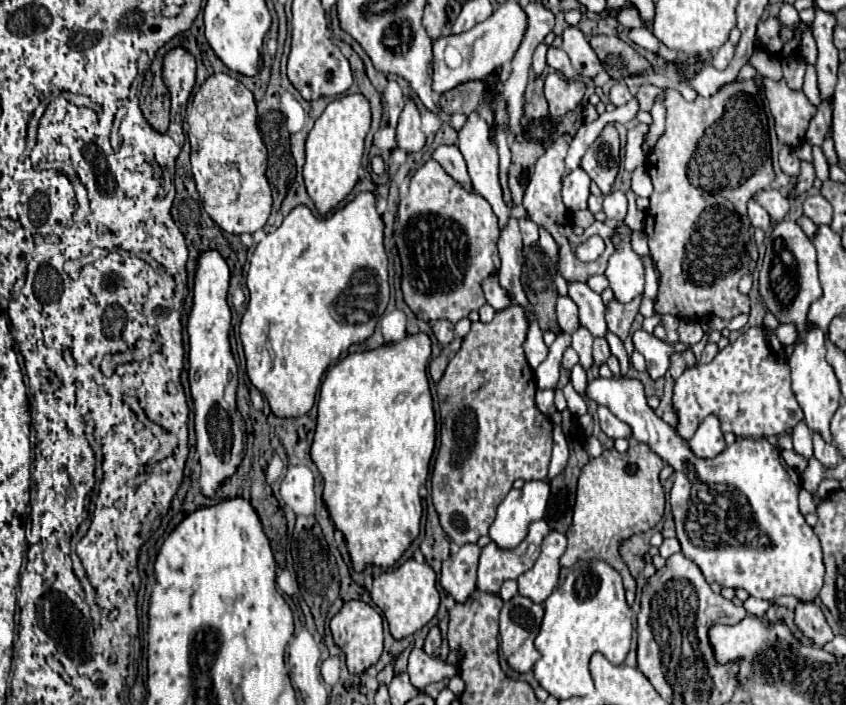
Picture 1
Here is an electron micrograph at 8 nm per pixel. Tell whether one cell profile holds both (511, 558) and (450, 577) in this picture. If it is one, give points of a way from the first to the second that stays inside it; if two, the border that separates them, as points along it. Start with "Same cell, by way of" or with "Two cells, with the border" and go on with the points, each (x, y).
Two cells, with the border (477, 588), (477, 568), (479, 565), (481, 550)

